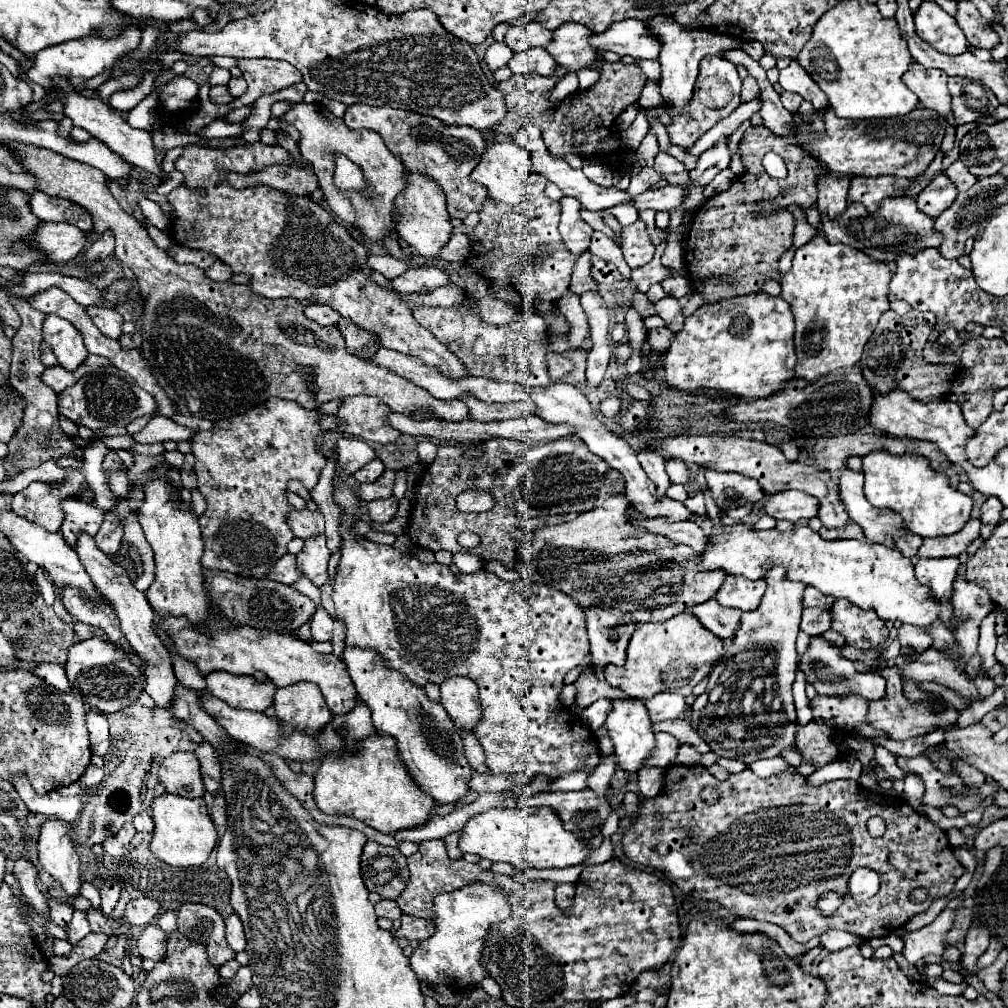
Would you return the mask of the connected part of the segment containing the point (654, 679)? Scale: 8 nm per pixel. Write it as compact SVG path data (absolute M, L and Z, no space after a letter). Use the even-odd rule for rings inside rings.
M678 613L676 617L664 623L642 623L636 627L630 645L628 659L624 667L606 667L604 675L612 687L620 687L632 699L652 699L660 691L668 691L676 685L676 681L702 681L714 667L716 661L722 659L724 641L714 633L706 631L696 615Z

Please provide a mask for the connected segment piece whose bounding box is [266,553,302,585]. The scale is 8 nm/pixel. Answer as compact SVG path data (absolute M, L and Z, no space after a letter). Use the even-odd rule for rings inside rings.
M286 553L284 557L278 559L278 563L272 565L272 569L268 571L266 577L272 579L272 581L280 581L280 583L290 585L290 583L294 583L298 577L302 577L302 575L298 575L298 569L294 567L294 555Z

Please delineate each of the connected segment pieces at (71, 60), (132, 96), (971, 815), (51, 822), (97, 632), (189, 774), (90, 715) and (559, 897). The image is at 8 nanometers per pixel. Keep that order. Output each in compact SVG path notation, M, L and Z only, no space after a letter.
M130 23L128 27L124 27L120 31L120 35L106 39L106 37L98 37L98 35L86 35L84 39L72 39L66 43L60 43L58 47L46 47L42 51L38 51L36 59L34 59L34 67L28 71L28 81L40 83L44 89L52 87L52 79L54 77L96 77L100 73L104 73L114 61L118 61L122 55L134 51L140 45L142 39L142 27L138 27L138 23Z
M150 71L150 73L146 73L144 81L142 81L136 89L114 93L114 95L110 97L114 109L116 109L116 111L130 111L130 109L134 109L134 107L136 107L136 105L138 105L138 103L140 103L140 101L142 101L150 91L152 91L154 81L156 81L154 71Z
M983 802L978 808L965 813L964 816L968 821L968 825L977 825L981 821L985 809L993 804L995 804L995 802Z
M46 819L38 837L38 863L62 883L68 895L80 891L80 859L72 843L72 827L64 819Z
M74 623L74 631L78 635L78 639L88 639L88 637L104 637L106 633L98 627L90 627L86 623Z
M172 753L168 759L162 761L158 775L168 793L190 799L204 795L200 763L194 753Z
M86 711L86 729L90 735L90 745L98 745L108 739L108 723L104 715L96 711Z
M560 883L556 885L556 905L566 911L572 905L572 899L576 895L576 885L574 883Z

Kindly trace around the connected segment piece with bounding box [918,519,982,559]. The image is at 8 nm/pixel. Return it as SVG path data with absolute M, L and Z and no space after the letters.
M970 519L962 531L948 535L948 537L934 537L934 539L924 539L918 557L958 557L960 553L966 551L966 547L978 539L980 535L980 519Z

